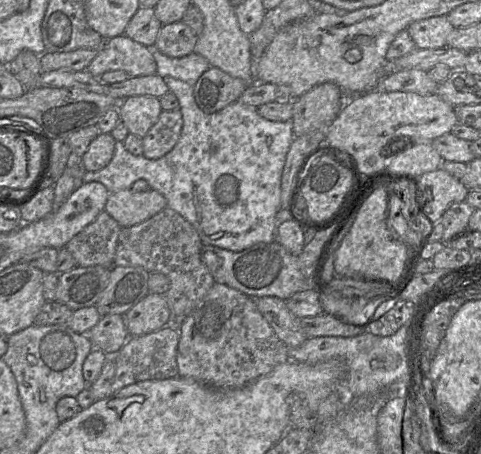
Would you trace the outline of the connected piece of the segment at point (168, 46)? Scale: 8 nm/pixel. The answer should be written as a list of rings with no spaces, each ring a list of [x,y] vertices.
[[[183,21],[162,25],[154,47],[170,57],[183,57],[194,52],[200,35]]]

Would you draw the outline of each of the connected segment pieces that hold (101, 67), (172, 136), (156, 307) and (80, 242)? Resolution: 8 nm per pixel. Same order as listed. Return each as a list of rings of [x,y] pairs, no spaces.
[[[122,34],[105,40],[100,52],[85,70],[96,78],[114,70],[123,70],[137,77],[155,74],[157,65],[149,47]]]
[[[180,109],[162,110],[157,122],[142,138],[143,156],[158,159],[167,154],[179,140],[183,126]]]
[[[149,293],[123,318],[130,336],[140,336],[170,325],[170,309],[164,294]]]
[[[103,210],[93,222],[77,233],[65,248],[79,267],[112,267],[121,228],[119,223]]]

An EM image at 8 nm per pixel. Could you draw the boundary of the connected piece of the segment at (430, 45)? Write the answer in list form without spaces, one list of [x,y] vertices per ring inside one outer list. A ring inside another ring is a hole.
[[[447,16],[416,21],[406,29],[417,49],[438,49],[447,46],[447,37],[455,28]]]

